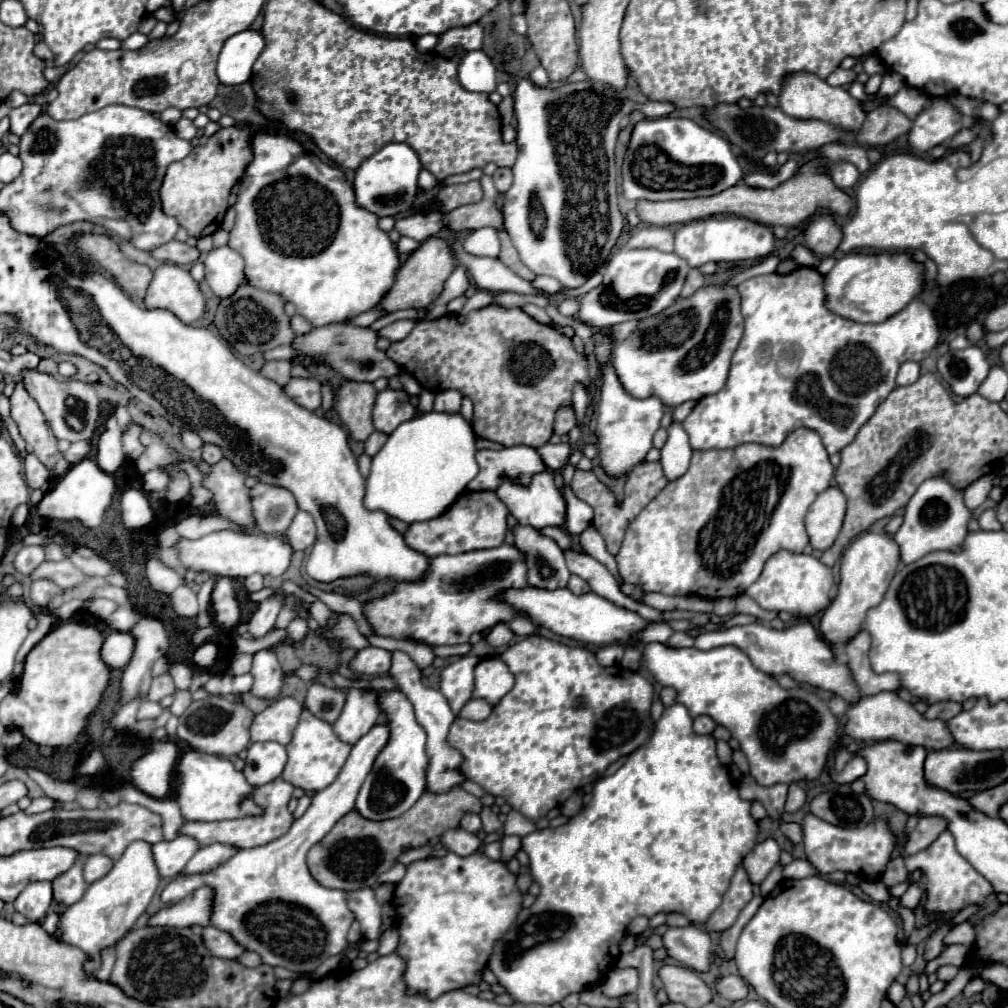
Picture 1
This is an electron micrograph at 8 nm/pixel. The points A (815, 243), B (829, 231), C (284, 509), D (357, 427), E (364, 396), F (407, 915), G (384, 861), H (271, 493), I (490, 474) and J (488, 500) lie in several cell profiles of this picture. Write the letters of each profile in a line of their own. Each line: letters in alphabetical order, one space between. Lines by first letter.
A B
C H
D E
F
G
I
J

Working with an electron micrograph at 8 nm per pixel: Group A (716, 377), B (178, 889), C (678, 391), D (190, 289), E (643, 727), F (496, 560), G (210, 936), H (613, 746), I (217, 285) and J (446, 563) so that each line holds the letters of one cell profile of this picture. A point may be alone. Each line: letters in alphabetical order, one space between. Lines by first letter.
A C
B
D
E H
F J
G
I

